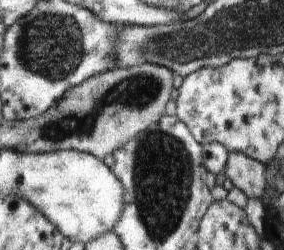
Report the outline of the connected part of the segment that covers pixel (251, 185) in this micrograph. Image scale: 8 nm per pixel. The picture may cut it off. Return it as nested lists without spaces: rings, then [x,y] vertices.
[[[229,151],[224,174],[247,198],[261,198],[266,191],[265,166],[248,155]]]

